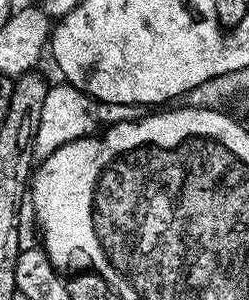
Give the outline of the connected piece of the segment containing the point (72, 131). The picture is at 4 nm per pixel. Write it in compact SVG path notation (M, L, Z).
M53 83L49 87L46 102L42 105L42 122L38 122L34 141L34 152L37 157L48 156L71 140L81 140L84 136L91 136L101 125L137 120L138 117L145 115L146 108L143 104L101 104L93 96L87 96L82 90L75 88L73 84L59 83Z

